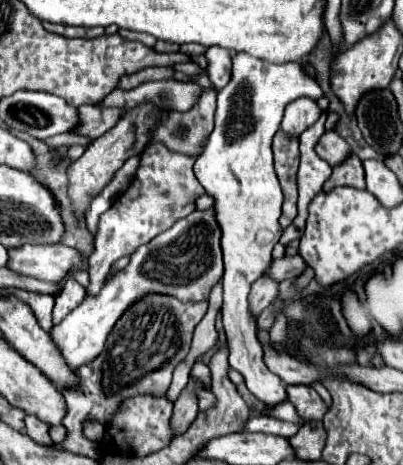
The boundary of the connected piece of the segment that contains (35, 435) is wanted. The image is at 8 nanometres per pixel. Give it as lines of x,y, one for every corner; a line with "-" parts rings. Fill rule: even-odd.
26,415
26,431
28,431
28,437
34,439
36,443
40,443
40,445
52,445
50,435
48,435
48,429
50,429
48,423
40,421
34,415

